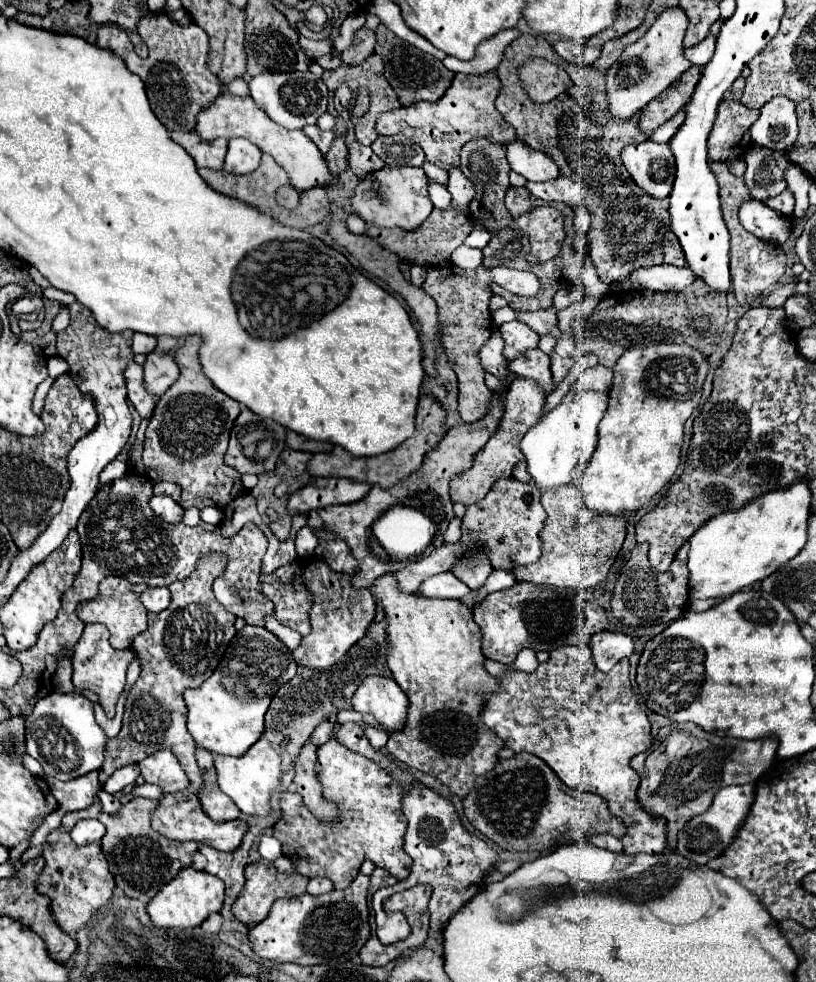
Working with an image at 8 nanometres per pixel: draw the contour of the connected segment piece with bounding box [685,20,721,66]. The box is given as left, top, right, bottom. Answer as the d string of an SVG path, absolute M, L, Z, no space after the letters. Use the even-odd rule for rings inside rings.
M721 20L713 22L711 28L709 28L709 34L703 42L699 42L697 46L693 48L685 48L685 58L691 62L691 64L697 64L697 66L705 66L711 56L713 56L713 44L715 44L715 38L719 36L719 30L721 30Z

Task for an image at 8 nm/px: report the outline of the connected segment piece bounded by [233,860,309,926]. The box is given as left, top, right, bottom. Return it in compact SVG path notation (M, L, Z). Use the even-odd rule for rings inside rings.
M259 860L259 862L249 864L245 868L245 878L247 878L245 892L233 904L233 914L235 914L237 920L245 922L247 926L255 926L261 920L265 920L275 900L305 894L307 892L307 882L309 882L309 878L305 878L301 874L291 874L291 876L289 874L281 874L271 862L265 862L265 860Z

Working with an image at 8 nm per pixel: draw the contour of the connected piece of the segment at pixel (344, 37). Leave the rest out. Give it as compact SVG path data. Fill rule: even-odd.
M351 14L349 18L345 18L345 22L341 24L339 28L339 36L333 40L333 50L337 54L345 52L351 44L353 44L353 38L355 38L355 32L365 24L365 16L363 14Z

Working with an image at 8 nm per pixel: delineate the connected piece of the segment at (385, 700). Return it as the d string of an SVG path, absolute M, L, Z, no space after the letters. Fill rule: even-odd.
M369 676L369 680L357 688L351 702L357 712L373 714L387 732L397 732L407 722L407 696L391 678Z

